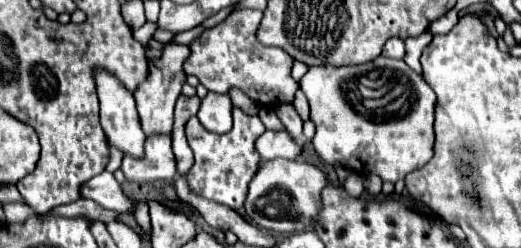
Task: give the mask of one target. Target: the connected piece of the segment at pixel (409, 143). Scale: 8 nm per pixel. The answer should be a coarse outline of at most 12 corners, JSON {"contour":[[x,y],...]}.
{"contour":[[406,62],[310,66],[330,166],[398,182],[434,156],[436,94]]}

